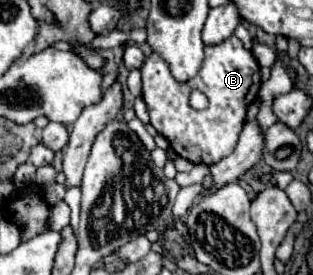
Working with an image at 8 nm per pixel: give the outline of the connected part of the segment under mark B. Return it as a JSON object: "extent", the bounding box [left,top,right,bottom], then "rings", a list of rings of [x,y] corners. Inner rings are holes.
{"extent":[141,36,261,164],"rings":[[[229,36],[219,44],[205,46],[201,70],[187,82],[173,78],[169,64],[157,52],[145,60],[141,76],[143,100],[147,104],[153,128],[169,140],[177,156],[193,164],[215,164],[233,152],[247,116],[247,108],[257,100],[261,86],[259,64],[253,52],[247,50],[237,36]],[[193,90],[199,90],[209,98],[209,106],[205,110],[195,110],[189,106],[189,94]]]}

